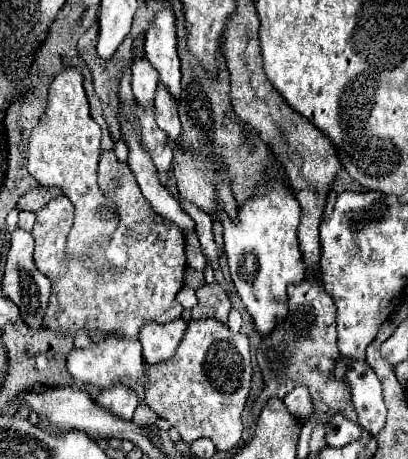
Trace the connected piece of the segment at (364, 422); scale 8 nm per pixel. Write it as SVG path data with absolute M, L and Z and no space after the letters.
M345 357L343 361L351 367L345 381L351 389L353 405L357 411L357 423L375 437L383 429L385 413L387 413L381 395L381 383L367 363L351 361Z

